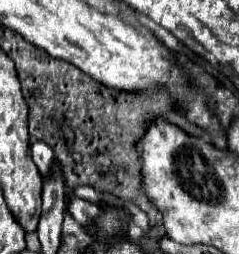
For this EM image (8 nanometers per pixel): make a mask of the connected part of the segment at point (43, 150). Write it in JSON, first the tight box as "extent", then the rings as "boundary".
{"extent":[31,141,53,177],"boundary":[[[43,141],[31,143],[31,157],[33,157],[39,173],[43,177],[49,177],[49,173],[53,169],[53,151],[49,149],[49,145]]]}

